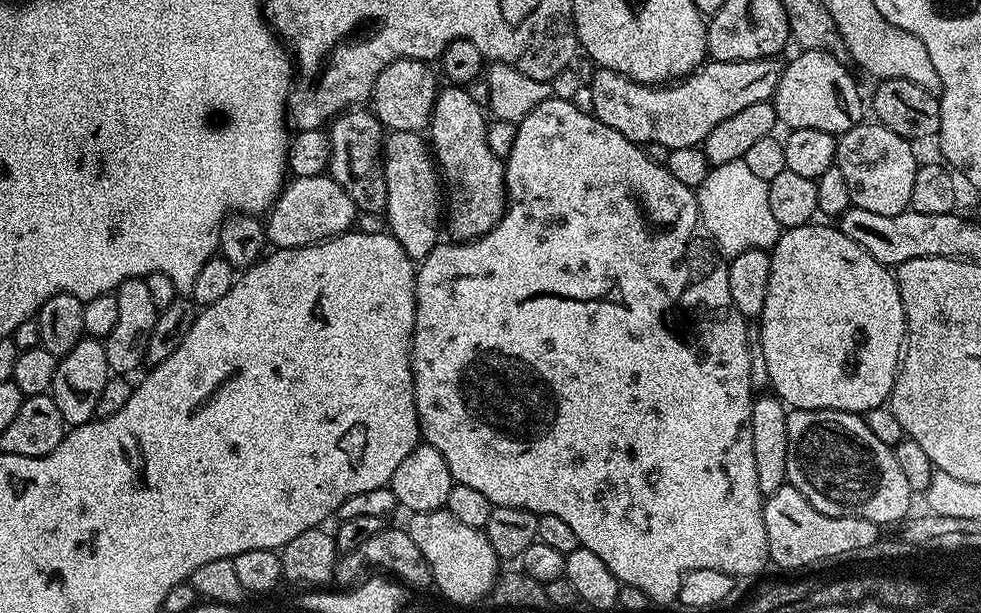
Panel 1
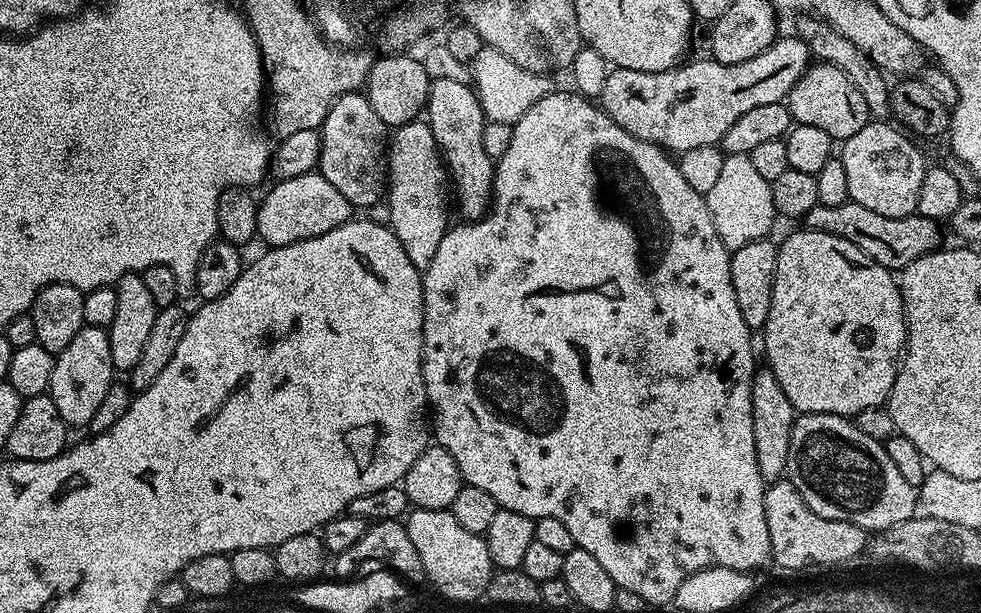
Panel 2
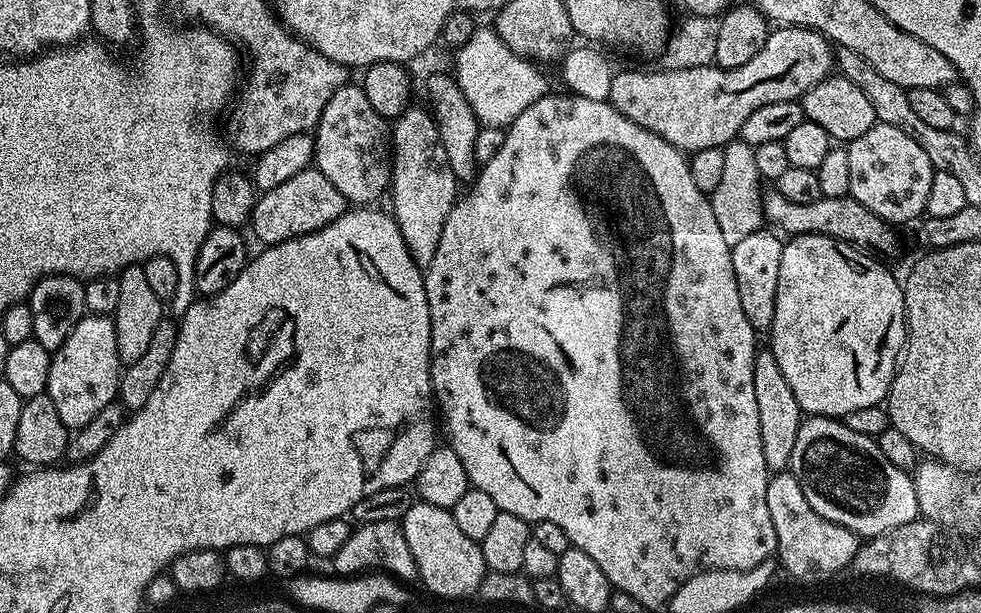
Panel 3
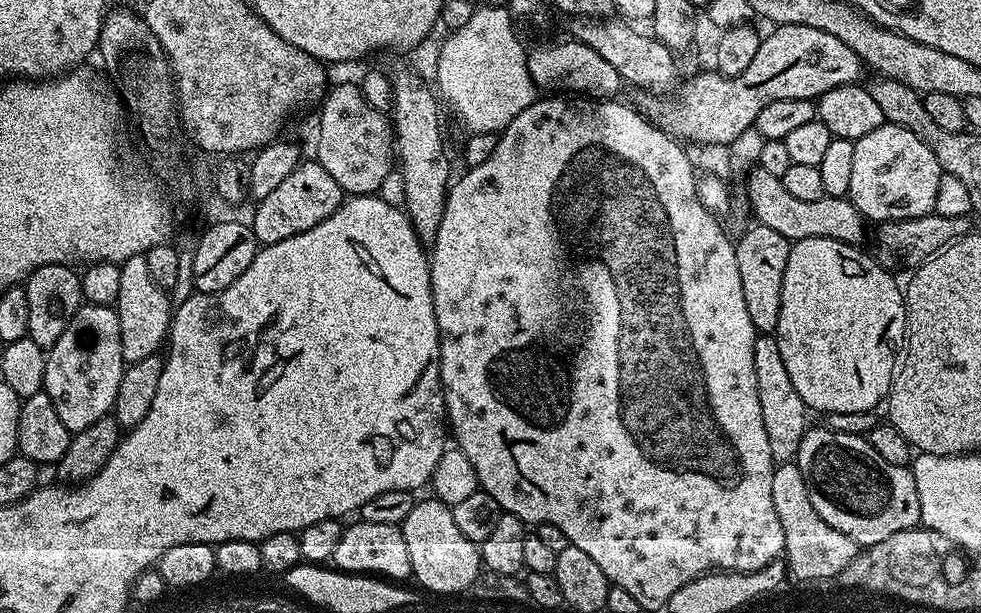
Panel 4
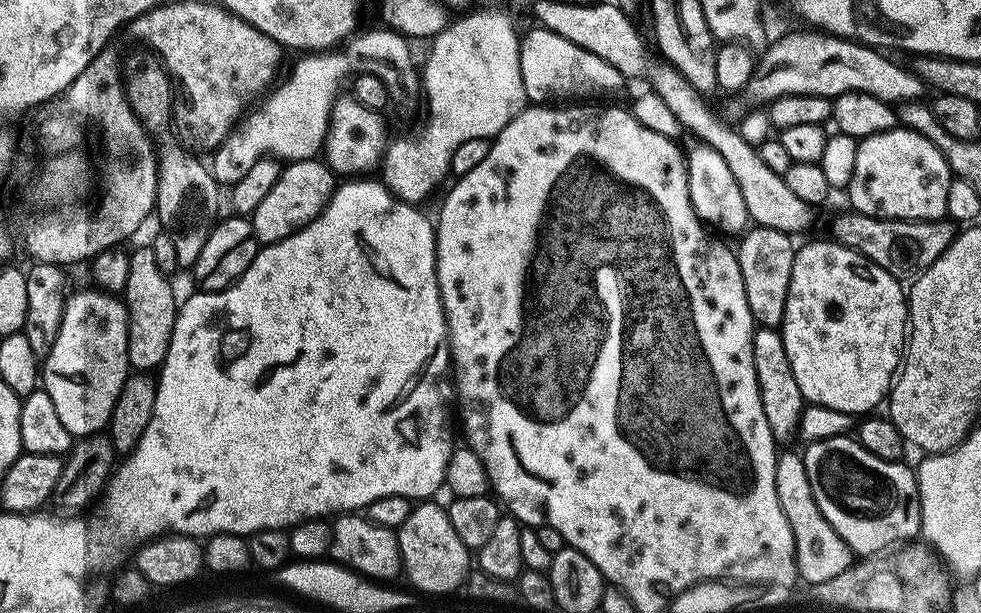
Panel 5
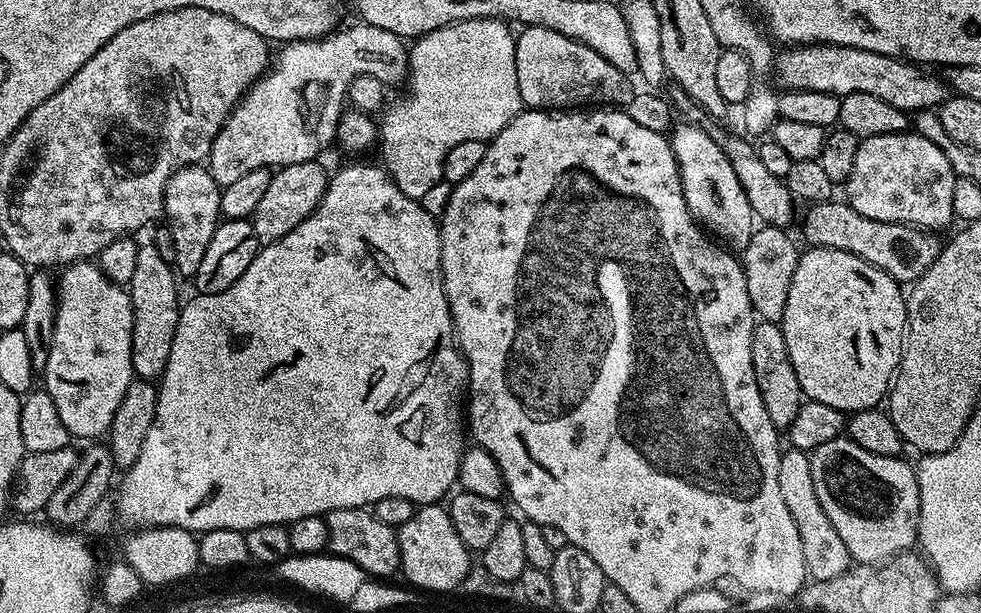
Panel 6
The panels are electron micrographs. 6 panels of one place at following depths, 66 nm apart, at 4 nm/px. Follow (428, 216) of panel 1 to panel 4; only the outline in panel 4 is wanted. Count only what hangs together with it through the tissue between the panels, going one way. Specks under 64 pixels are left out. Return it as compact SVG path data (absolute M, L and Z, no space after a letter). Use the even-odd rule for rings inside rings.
M396 64L390 68L390 75L392 99L395 107L400 107L398 171L404 180L403 209L408 213L421 244L430 246L436 241L450 187L448 160L444 157L444 138L440 130L441 105L438 103L437 93L424 85L423 78L414 69L407 68L404 64Z

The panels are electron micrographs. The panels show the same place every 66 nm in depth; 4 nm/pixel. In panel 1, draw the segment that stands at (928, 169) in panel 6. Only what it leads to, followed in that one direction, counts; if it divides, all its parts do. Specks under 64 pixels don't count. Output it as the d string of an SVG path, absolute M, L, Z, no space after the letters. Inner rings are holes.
M861 122L839 133L836 141L835 167L846 177L853 208L871 210L873 214L902 214L909 211L910 193L914 191L914 174L918 167L913 141L894 134L879 122Z

